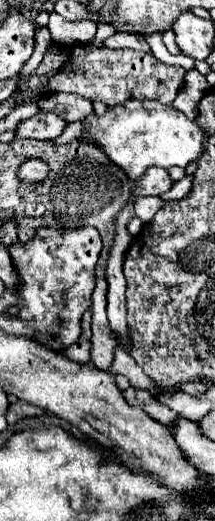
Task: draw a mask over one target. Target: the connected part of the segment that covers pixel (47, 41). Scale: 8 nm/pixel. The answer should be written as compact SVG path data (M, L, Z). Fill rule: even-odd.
M38 27L38 29L36 29L34 43L36 43L36 49L34 49L34 53L32 53L32 59L30 59L30 61L24 65L24 69L22 69L20 77L28 77L28 75L32 75L32 73L36 71L36 67L40 65L42 57L46 55L48 47L52 45L52 37L50 37L48 27Z

